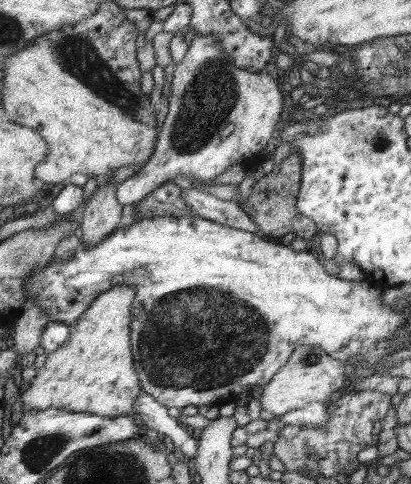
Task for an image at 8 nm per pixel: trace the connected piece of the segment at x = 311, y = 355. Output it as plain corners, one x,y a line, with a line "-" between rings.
301,345
293,351
291,359
277,372
273,379
263,387
263,394
259,403
263,411
268,411
273,415
283,416
293,409
301,409
313,402
323,402
325,405
331,403
331,395
343,387
347,381
343,363
321,348
311,345

